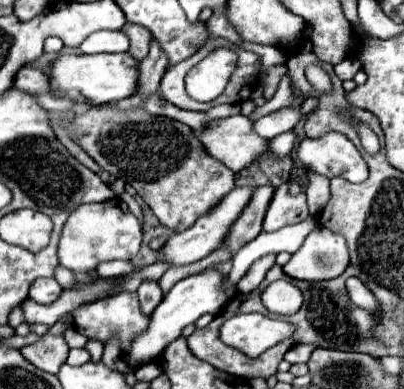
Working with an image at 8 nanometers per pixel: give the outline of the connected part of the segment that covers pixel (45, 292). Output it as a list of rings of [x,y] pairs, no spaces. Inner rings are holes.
[[[37,279],[29,291],[29,297],[37,303],[51,305],[61,297],[61,285],[55,279]]]

